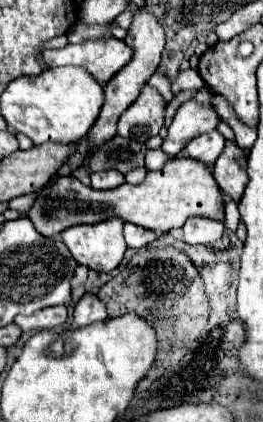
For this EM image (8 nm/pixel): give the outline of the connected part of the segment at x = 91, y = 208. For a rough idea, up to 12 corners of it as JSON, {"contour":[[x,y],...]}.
{"contour":[[182,157],[140,185],[56,177],[28,219],[44,237],[112,217],[154,233],[224,219],[204,163]]}

